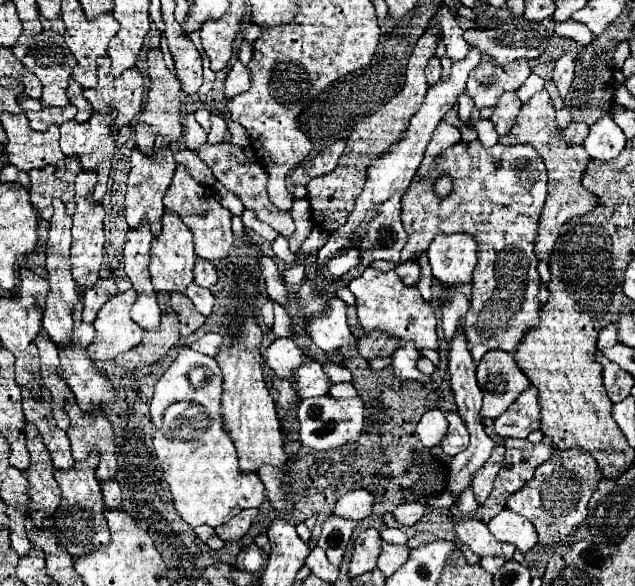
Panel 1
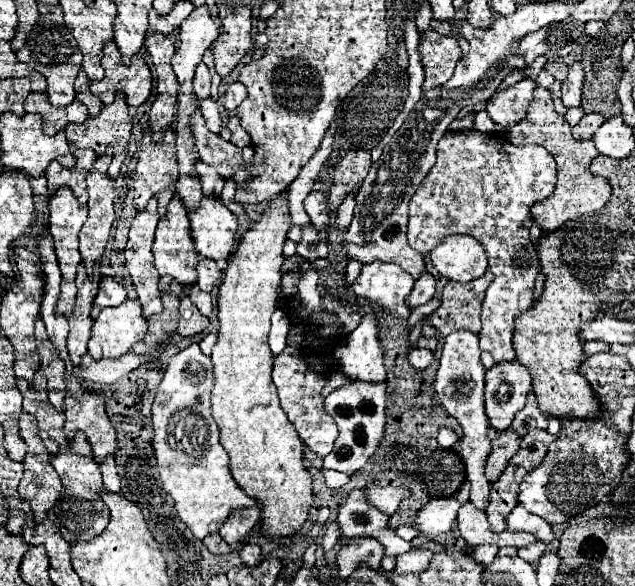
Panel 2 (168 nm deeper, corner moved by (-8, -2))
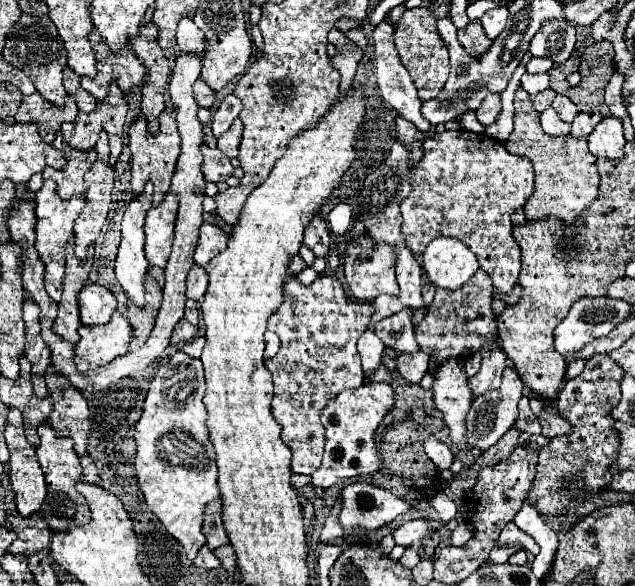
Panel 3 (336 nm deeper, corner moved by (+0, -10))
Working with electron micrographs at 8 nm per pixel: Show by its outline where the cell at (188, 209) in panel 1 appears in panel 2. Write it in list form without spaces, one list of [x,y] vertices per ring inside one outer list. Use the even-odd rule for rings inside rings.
[[[206,196],[202,206],[190,214],[192,238],[196,252],[210,260],[228,260],[234,250],[234,236],[238,230],[236,216],[220,204],[220,200]]]

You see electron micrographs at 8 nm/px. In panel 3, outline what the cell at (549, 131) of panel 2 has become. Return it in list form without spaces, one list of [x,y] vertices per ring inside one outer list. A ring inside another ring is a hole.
[[[524,88],[516,90],[514,96],[514,132],[504,142],[510,154],[528,156],[536,168],[536,190],[524,206],[528,220],[556,218],[564,222],[574,222],[584,208],[592,204],[598,196],[598,172],[596,158],[586,146],[586,138],[574,136],[548,136],[540,126],[540,112],[534,110],[530,94]]]

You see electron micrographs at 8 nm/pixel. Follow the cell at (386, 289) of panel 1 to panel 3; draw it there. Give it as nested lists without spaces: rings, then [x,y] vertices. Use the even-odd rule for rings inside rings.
[[[362,236],[358,240],[346,240],[344,250],[344,274],[348,292],[356,300],[372,302],[378,294],[398,294],[398,282],[394,276],[394,248],[390,244],[376,244]]]

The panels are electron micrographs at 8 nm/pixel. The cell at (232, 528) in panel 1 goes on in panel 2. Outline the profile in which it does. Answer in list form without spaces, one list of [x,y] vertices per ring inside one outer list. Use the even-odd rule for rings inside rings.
[[[258,506],[236,508],[236,512],[232,512],[232,516],[228,516],[228,520],[224,520],[224,524],[220,526],[220,536],[224,538],[226,544],[236,546],[236,544],[244,542],[244,538],[252,532],[252,528],[258,524],[258,520],[260,520]]]

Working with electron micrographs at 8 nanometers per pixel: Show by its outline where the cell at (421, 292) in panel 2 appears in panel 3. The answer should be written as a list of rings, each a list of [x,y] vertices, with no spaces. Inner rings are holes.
[[[404,308],[376,324],[376,336],[384,340],[386,346],[400,350],[400,352],[416,352],[420,346],[414,340],[414,326],[412,326],[414,308]]]

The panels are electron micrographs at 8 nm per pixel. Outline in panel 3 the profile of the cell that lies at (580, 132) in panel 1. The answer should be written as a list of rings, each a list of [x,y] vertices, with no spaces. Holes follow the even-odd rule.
[[[580,112],[576,118],[574,118],[574,122],[572,122],[572,136],[574,138],[586,138],[586,136],[590,136],[592,134],[592,130],[596,128],[596,124],[602,120],[602,116],[600,114],[590,114],[590,112]]]

